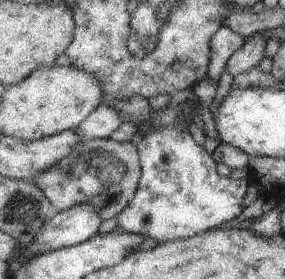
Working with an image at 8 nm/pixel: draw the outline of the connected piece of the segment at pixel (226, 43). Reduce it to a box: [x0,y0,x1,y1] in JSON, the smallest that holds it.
[208,25,246,81]

